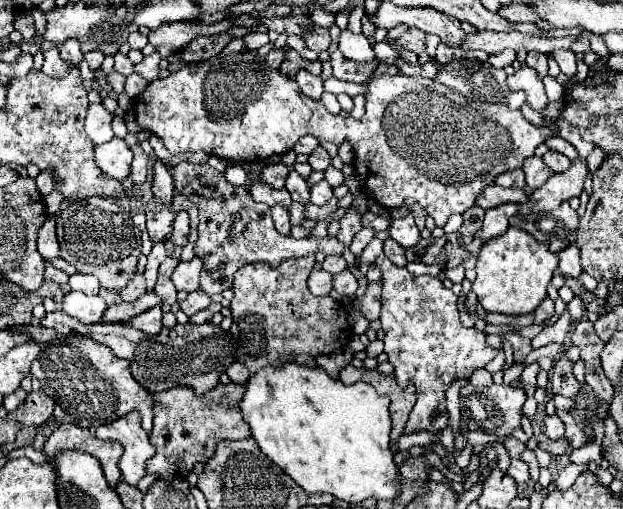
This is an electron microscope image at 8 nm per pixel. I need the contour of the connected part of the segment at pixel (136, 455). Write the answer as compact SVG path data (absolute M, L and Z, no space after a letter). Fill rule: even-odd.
M130 412L110 424L96 428L96 438L100 440L118 440L124 446L120 458L122 478L136 486L142 476L146 476L146 460L154 456L154 446L148 442L148 434L140 426L140 414Z

